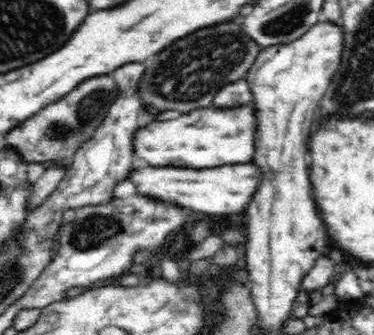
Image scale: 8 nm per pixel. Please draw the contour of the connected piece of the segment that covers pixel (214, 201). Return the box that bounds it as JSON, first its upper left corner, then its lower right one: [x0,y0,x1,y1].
[128,163,260,218]

